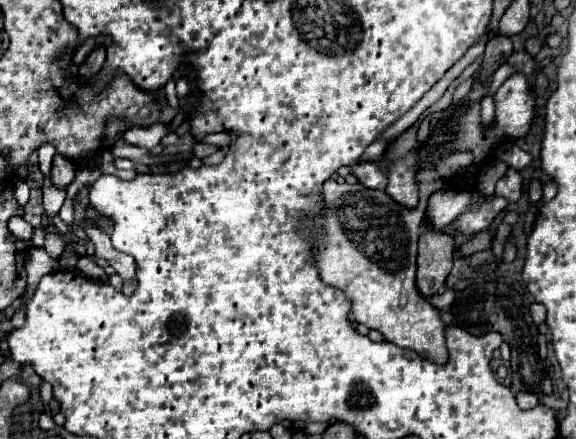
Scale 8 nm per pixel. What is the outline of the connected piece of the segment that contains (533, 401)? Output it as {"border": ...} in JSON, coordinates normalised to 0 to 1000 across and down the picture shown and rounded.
{"border":[[[901,893],[898,897],[898,920],[901,920],[905,934],[918,934],[918,929],[929,929],[936,920],[936,911],[922,893]]]}

